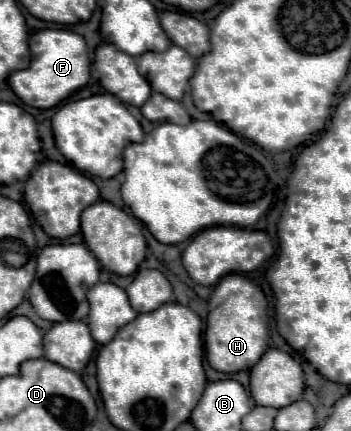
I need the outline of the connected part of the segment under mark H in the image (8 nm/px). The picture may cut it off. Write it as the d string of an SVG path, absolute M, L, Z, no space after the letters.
M230 275L216 285L214 293L222 297L226 295L228 299L208 313L204 333L208 365L222 373L236 373L254 367L268 347L268 327L266 327L268 303L262 289L242 275Z

